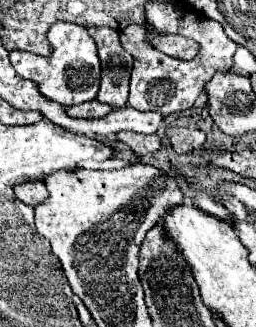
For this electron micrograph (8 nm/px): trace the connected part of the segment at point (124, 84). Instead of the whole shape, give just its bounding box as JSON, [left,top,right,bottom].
[87,27,133,109]

